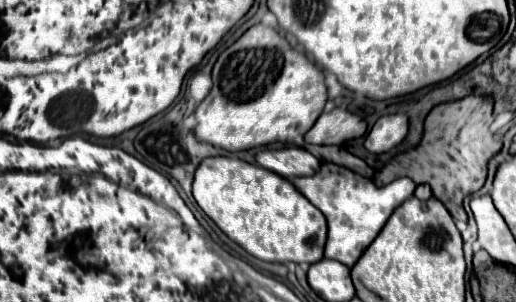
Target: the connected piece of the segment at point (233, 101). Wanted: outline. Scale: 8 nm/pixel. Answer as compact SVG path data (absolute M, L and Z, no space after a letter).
M256 24L248 28L230 48L226 48L218 56L212 70L212 80L214 80L214 86L210 94L194 110L194 116L196 116L194 136L198 140L210 142L216 148L224 148L228 152L250 150L256 146L272 144L272 142L302 146L304 134L316 122L316 118L320 116L328 100L322 70L318 70L312 62L308 62L304 54L296 52L286 42L286 38L280 36L274 28L268 28L264 24Z

